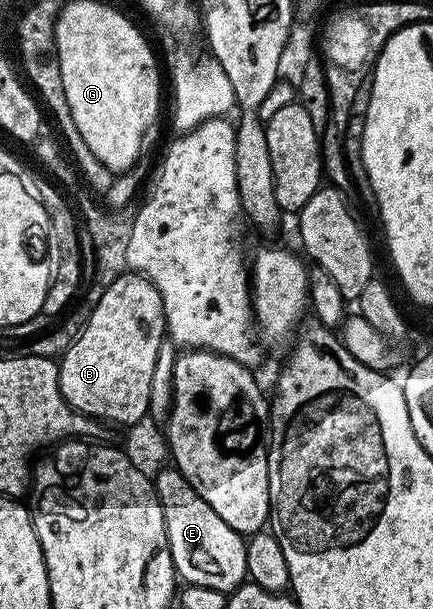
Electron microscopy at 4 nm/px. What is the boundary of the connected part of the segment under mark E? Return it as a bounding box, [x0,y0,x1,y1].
[153,468,247,592]

